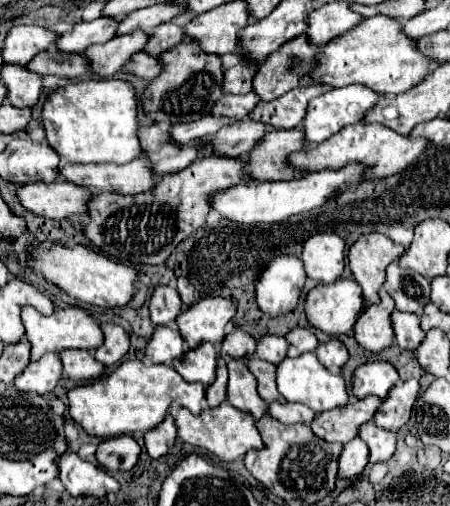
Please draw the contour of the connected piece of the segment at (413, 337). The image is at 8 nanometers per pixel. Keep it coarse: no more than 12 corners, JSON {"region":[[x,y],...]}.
{"region":[[393,311],[395,343],[413,351],[425,337],[419,313]]}

